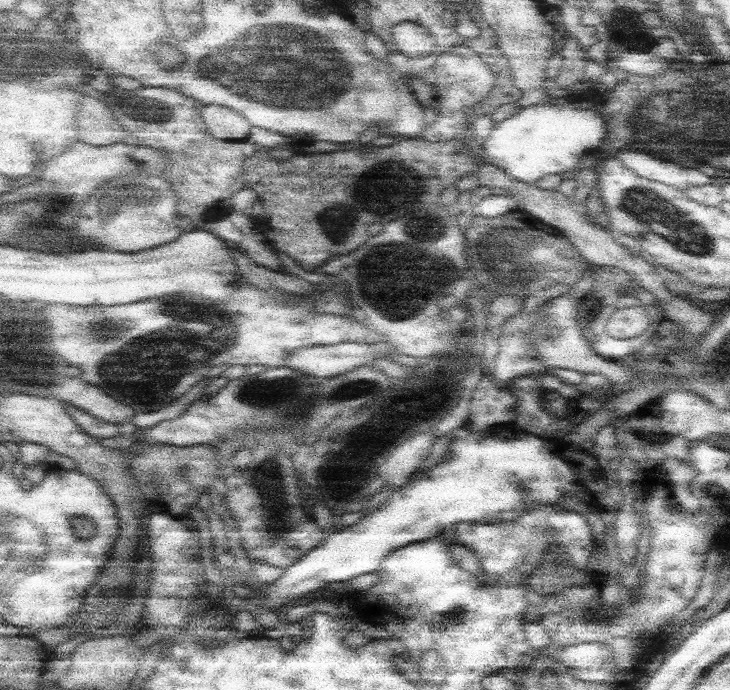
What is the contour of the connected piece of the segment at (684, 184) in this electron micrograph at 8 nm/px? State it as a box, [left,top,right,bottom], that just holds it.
[617,148,711,190]

